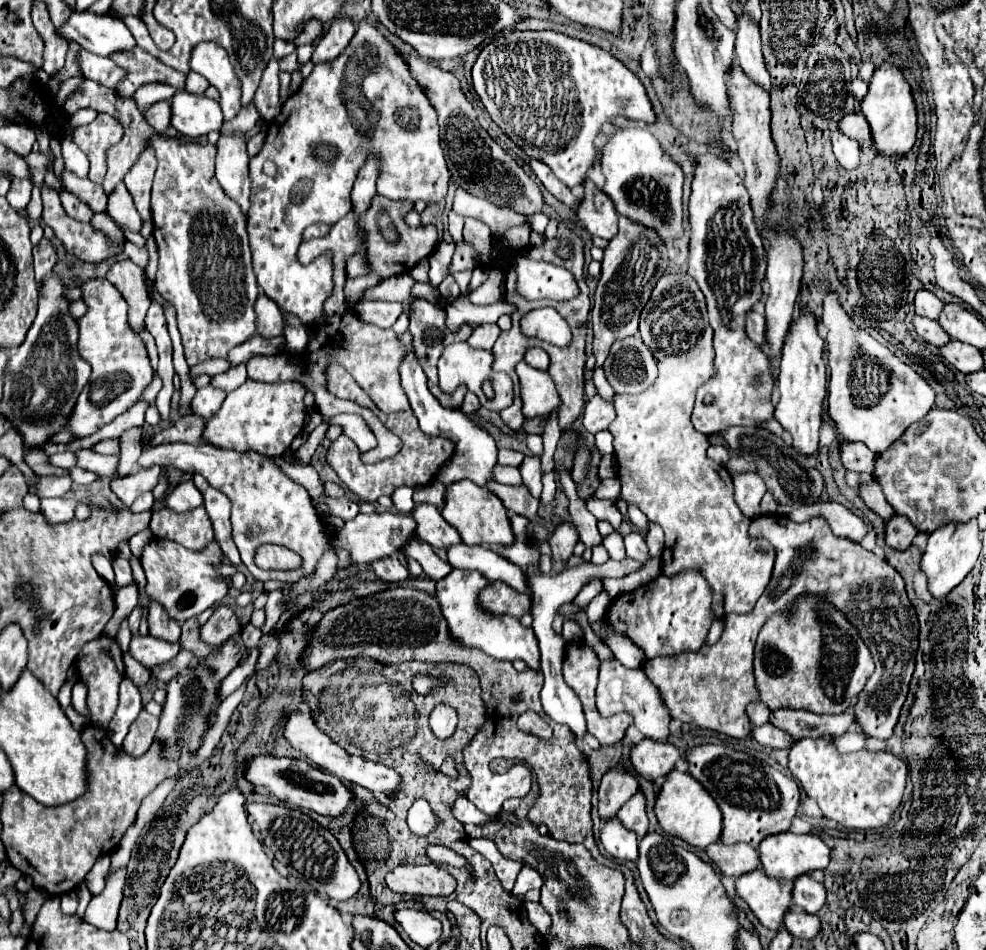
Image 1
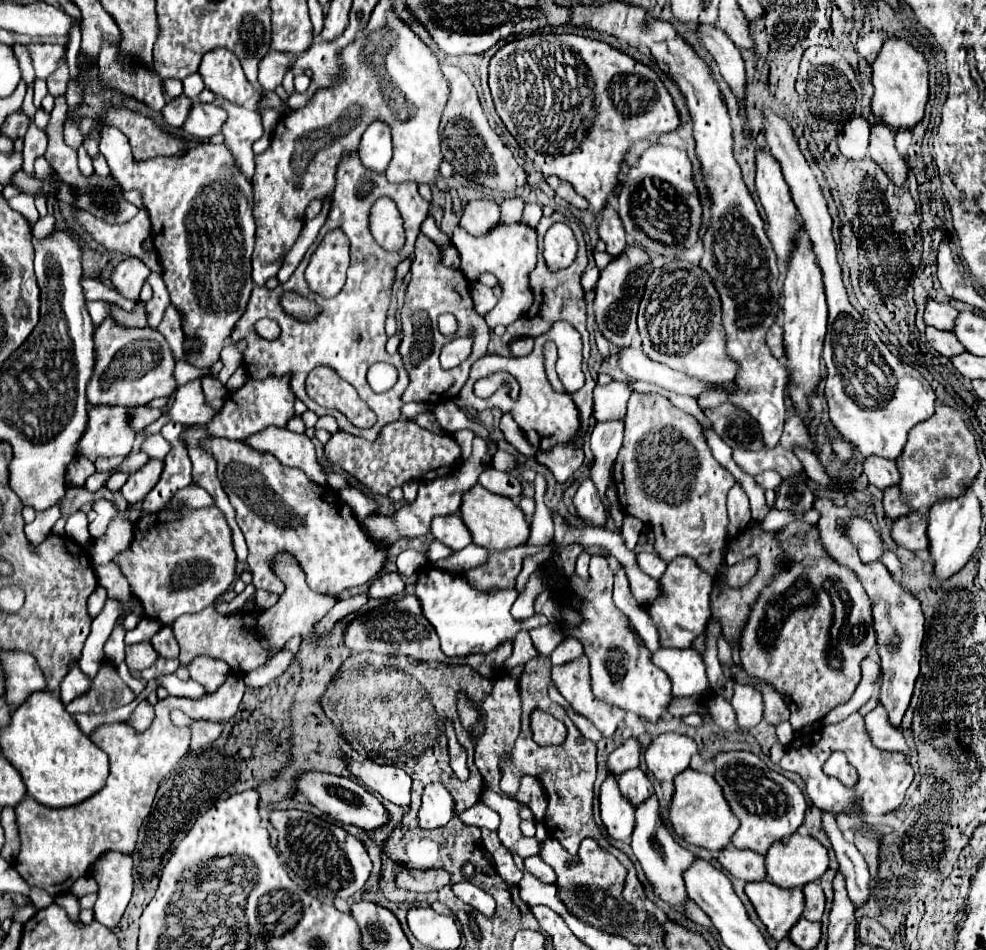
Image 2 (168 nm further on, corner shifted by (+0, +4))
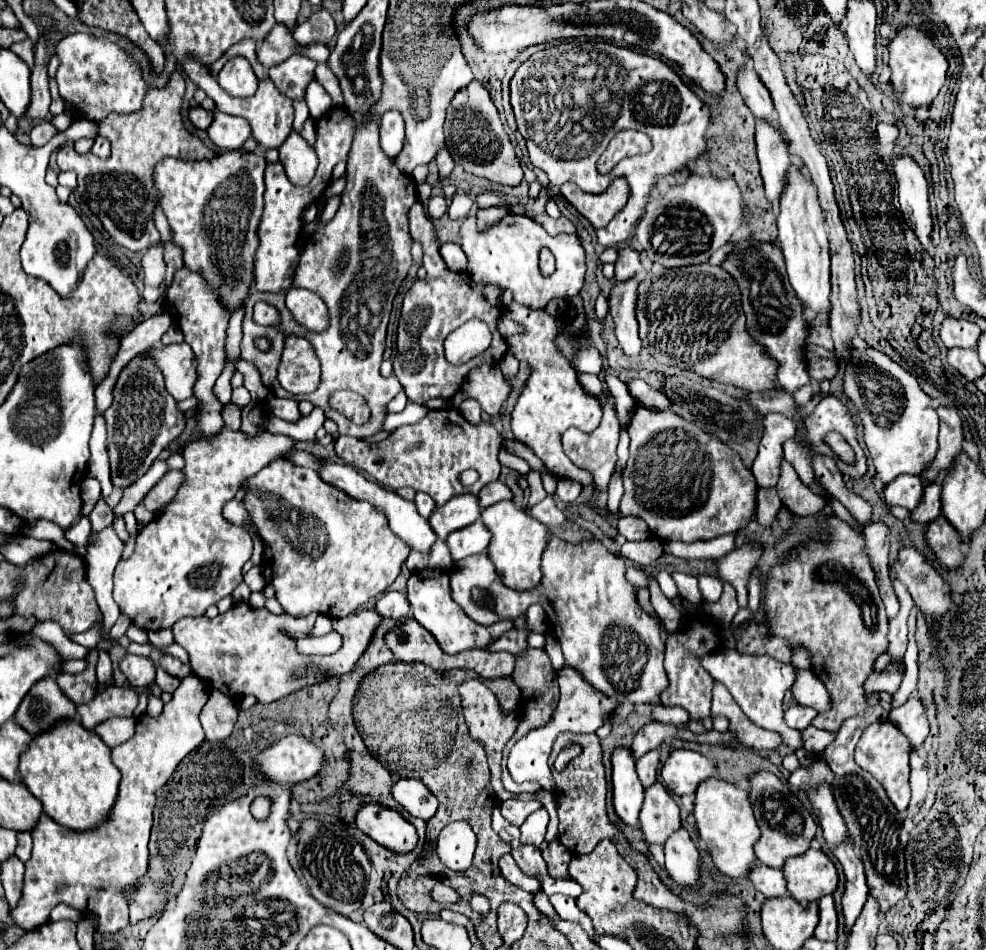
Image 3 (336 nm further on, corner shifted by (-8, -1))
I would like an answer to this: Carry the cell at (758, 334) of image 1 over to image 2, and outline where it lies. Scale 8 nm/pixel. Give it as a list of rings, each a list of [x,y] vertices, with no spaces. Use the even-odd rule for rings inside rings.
[[[773,324],[773,328],[767,332],[767,346],[775,358],[783,358],[783,328],[779,324]]]

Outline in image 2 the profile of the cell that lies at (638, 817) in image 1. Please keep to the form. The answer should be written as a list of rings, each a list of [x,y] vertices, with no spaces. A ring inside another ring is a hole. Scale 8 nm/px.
[[[641,768],[623,772],[619,776],[619,788],[623,794],[627,794],[625,798],[631,800],[633,806],[639,806],[643,802],[643,798],[649,798],[649,794],[653,792],[653,784],[649,782],[649,778],[645,776],[645,772]]]

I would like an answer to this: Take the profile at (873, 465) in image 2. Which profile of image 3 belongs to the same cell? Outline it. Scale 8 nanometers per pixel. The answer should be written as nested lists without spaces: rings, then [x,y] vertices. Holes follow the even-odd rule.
[[[899,475],[891,483],[885,485],[885,501],[889,505],[899,505],[911,511],[911,507],[917,507],[919,499],[923,495],[923,483],[917,475]]]

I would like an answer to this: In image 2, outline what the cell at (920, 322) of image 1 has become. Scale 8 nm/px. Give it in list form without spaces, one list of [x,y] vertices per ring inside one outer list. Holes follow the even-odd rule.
[[[927,326],[927,342],[945,358],[955,358],[955,354],[965,352],[965,348],[961,346],[961,342],[955,338],[953,332],[945,332],[945,330],[933,330],[931,326]]]

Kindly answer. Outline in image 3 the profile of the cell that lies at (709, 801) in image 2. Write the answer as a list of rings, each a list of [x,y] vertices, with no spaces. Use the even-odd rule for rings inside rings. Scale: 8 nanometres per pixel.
[[[709,777],[697,787],[693,815],[699,837],[707,845],[717,869],[729,877],[745,877],[755,863],[753,843],[759,839],[759,827],[751,815],[751,805],[747,803],[747,791],[733,783]]]

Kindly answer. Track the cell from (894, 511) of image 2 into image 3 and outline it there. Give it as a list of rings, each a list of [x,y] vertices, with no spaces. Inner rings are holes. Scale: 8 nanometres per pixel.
[[[939,483],[927,485],[923,489],[921,503],[911,511],[911,521],[915,521],[915,523],[929,523],[931,519],[935,519],[941,513],[939,495],[941,495],[941,485]]]

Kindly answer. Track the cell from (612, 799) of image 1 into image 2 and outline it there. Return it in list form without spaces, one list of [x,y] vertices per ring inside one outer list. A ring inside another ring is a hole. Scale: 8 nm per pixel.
[[[627,738],[611,756],[609,756],[609,770],[613,774],[623,774],[625,770],[637,768],[641,760],[641,744],[637,738]]]

